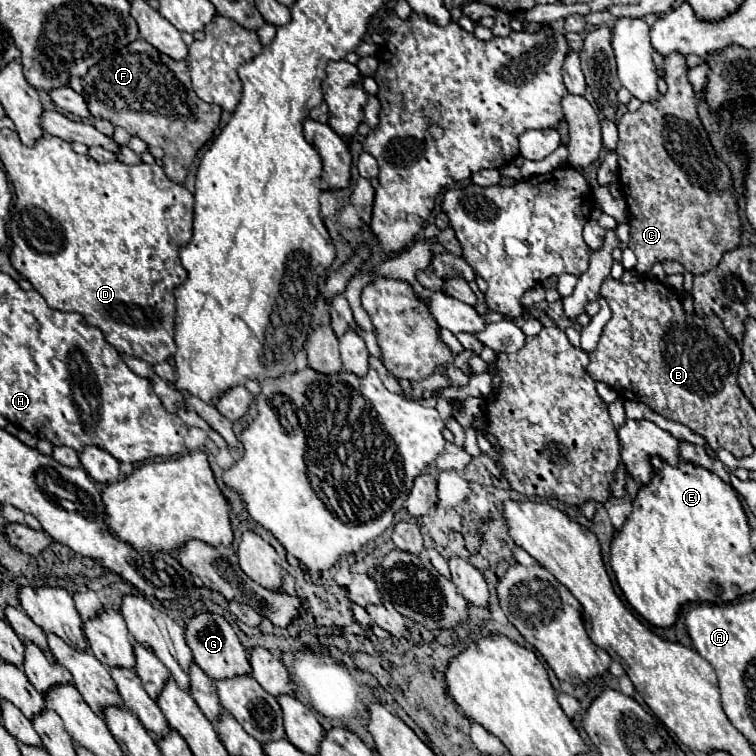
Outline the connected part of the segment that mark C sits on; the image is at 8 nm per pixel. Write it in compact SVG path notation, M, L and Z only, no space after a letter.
M671 52L665 58L665 76L669 90L655 102L645 102L637 112L625 112L617 124L619 128L619 184L629 204L631 238L629 248L637 256L635 270L645 274L655 262L677 260L691 274L703 274L715 268L721 256L739 246L741 224L737 216L737 202L731 196L731 176L727 166L715 156L707 132L697 116L697 100L693 86L687 80L689 66L685 56Z

